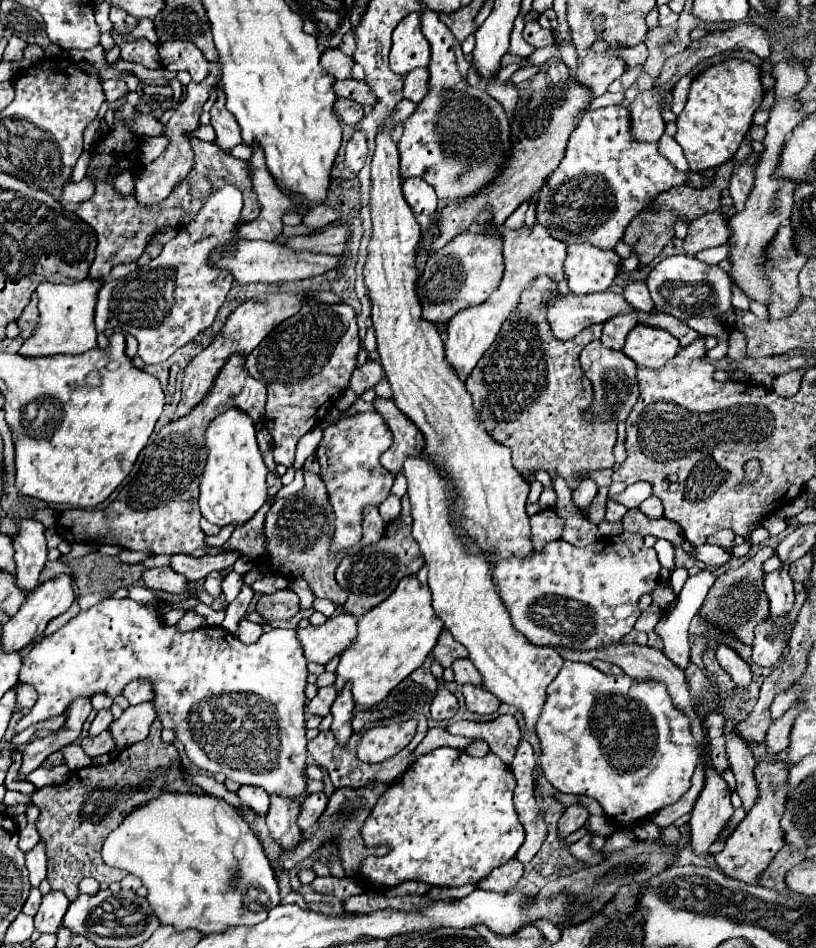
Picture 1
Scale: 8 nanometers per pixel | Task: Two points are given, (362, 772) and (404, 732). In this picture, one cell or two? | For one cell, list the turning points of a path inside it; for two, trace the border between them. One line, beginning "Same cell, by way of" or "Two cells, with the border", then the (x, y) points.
Two cells, with the border (357, 751), (358, 758), (361, 761), (372, 764), (383, 762), (392, 756), (396, 756), (415, 736), (418, 727), (415, 717)

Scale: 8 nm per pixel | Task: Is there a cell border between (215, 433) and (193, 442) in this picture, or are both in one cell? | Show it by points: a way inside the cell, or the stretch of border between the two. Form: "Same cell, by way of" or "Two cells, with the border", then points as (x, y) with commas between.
Two cells, with the border (199, 497), (200, 480), (206, 463), (204, 432), (207, 425), (229, 407), (239, 407), (239, 409), (246, 411), (251, 416), (254, 425), (257, 427)

